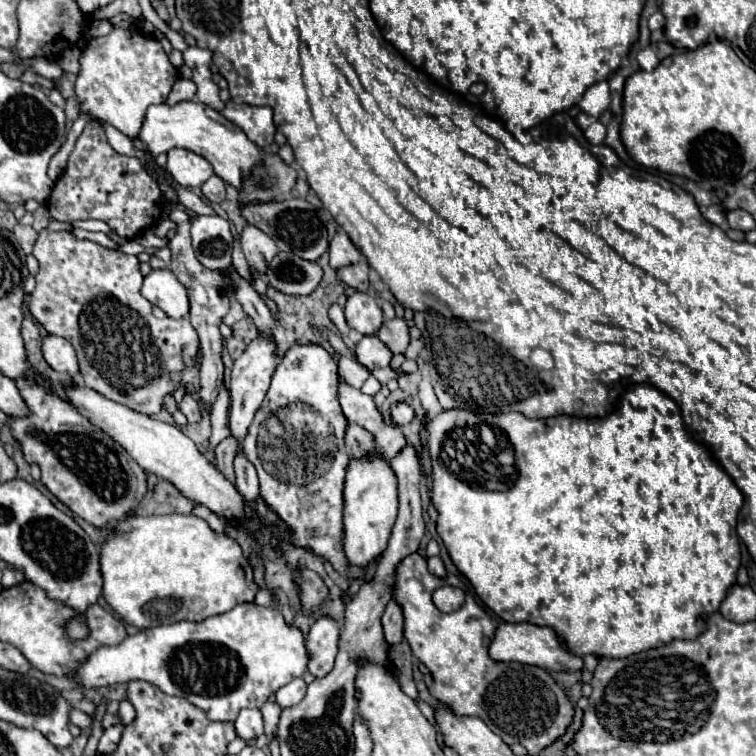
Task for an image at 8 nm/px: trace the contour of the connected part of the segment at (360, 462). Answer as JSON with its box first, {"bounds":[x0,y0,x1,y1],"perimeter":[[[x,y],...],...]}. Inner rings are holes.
{"bounds":[344,459,396,567],"perimeter":[[[350,459],[344,487],[344,555],[354,567],[368,567],[380,557],[396,521],[396,475],[384,459]]]}

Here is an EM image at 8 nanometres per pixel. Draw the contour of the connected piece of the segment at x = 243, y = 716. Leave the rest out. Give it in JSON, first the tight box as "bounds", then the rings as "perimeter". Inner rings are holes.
{"bounds":[234,709,264,741],"perimeter":[[[242,709],[234,721],[234,729],[236,729],[236,735],[244,741],[260,737],[264,731],[262,713],[258,709]]]}

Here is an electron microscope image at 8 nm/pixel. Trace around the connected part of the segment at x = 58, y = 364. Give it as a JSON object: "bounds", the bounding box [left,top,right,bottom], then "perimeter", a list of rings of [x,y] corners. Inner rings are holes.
{"bounds":[42,335,78,375],"perimeter":[[[42,335],[42,353],[46,363],[54,369],[54,371],[66,371],[76,375],[78,373],[78,361],[76,361],[76,353],[72,349],[72,343],[66,341],[64,337],[58,335]]]}

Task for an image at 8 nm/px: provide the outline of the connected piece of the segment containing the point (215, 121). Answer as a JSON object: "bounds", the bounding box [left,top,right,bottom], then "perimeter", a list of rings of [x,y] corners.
{"bounds":[138,101,264,189],"perimeter":[[[182,101],[174,107],[166,103],[150,105],[146,123],[138,137],[152,155],[168,153],[172,147],[184,147],[202,155],[214,167],[214,173],[236,189],[242,187],[242,175],[246,175],[246,171],[250,171],[250,167],[254,167],[254,163],[258,163],[258,159],[264,155],[264,149],[256,143],[250,143],[240,127],[234,127],[234,123],[230,123],[222,113],[198,101]]]}

